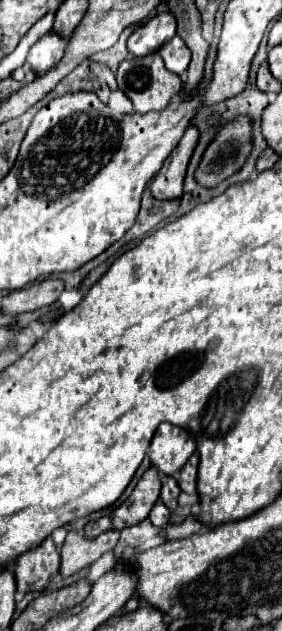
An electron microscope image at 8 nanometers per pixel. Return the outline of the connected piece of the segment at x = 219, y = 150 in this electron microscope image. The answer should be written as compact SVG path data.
M240 115L226 123L206 147L194 179L204 189L216 189L224 179L238 173L252 151L252 121Z

